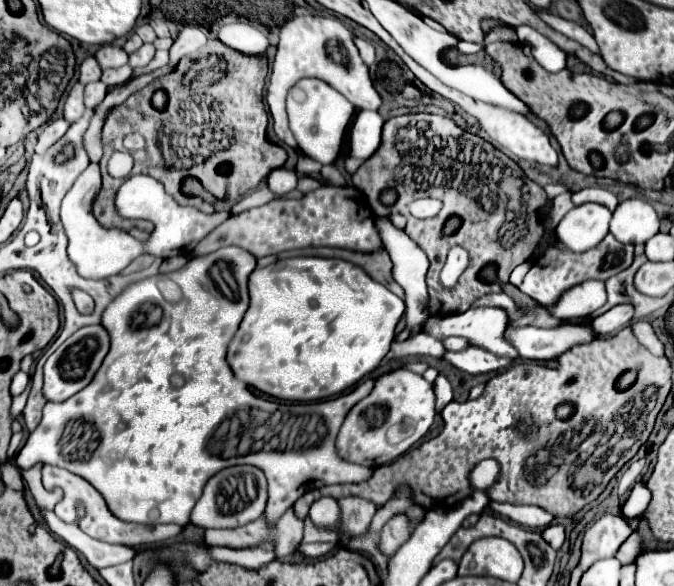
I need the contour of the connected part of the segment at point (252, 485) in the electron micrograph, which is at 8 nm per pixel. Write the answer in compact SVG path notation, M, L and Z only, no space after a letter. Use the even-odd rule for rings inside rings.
M235 465L219 471L215 477L209 479L205 485L203 497L197 501L193 513L191 513L191 523L203 529L211 527L239 527L247 525L255 519L259 519L265 511L267 505L267 477L263 471L251 465Z

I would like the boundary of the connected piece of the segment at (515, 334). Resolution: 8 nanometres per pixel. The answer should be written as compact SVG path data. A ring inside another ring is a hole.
M565 325L557 329L541 327L509 327L505 331L507 343L511 343L523 359L547 361L559 357L575 343L587 343L597 337L589 325Z

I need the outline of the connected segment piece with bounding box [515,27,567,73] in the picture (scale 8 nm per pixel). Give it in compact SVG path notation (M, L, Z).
M517 27L519 43L527 43L533 49L533 57L541 67L545 67L549 73L559 73L565 69L567 53L561 51L555 43L551 43L547 37L537 33L533 27Z

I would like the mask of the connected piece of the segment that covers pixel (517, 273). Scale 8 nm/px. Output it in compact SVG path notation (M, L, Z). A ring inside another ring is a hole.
M531 261L521 263L519 267L515 267L515 269L513 269L513 273L511 273L511 279L509 279L509 281L511 281L513 285L517 285L517 287L519 287L519 285L521 285L521 281L523 281L523 277L527 275L527 271L529 271L529 269L531 269Z

